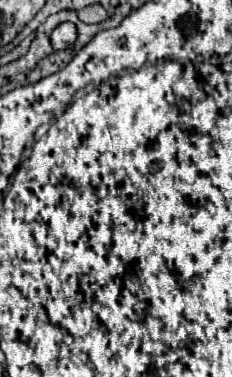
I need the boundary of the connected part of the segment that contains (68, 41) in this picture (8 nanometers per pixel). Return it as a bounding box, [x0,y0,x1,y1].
[51,22,77,50]

